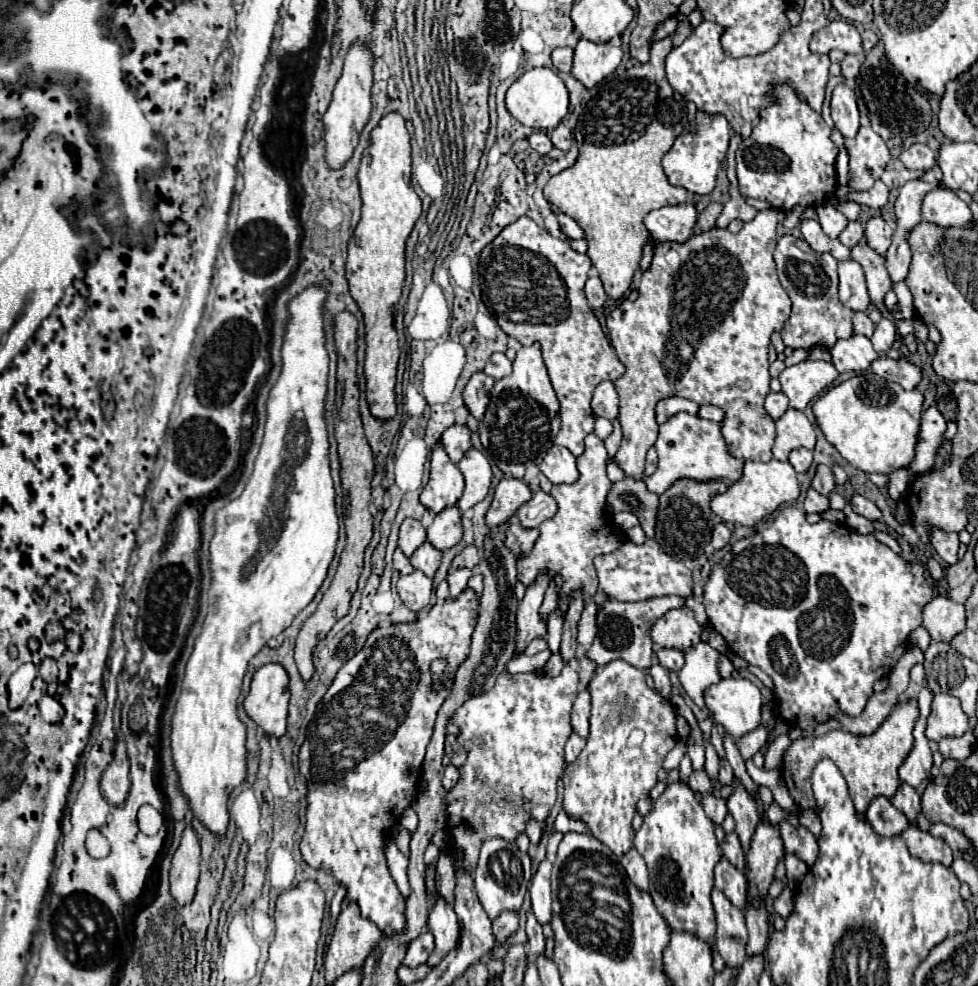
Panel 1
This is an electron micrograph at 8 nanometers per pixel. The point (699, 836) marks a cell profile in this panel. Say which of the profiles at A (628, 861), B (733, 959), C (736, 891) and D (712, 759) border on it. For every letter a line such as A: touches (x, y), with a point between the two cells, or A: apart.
A: touches (645, 865)
B: touches (714, 913)
C: touches (714, 871)
D: apart

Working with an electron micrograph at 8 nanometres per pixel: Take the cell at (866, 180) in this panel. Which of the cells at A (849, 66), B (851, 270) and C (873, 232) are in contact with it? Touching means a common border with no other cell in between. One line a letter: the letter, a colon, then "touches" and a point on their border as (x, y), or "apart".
A: apart
B: apart
C: apart

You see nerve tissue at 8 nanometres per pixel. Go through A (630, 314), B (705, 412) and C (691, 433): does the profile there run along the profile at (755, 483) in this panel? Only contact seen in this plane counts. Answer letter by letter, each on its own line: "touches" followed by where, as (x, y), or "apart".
A: touches (759, 461)
B: apart
C: touches (741, 476)

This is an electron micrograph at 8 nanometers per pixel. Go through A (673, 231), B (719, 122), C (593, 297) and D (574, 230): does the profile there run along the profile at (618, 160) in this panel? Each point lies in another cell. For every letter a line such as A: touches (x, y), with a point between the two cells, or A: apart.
A: touches (658, 209)
B: touches (665, 172)
C: touches (602, 284)
D: touches (574, 220)

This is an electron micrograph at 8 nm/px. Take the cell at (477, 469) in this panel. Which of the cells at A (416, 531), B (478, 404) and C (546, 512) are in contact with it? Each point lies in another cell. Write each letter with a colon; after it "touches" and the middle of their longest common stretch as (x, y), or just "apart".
A: apart
B: apart
C: apart

